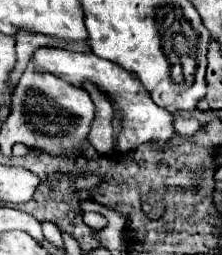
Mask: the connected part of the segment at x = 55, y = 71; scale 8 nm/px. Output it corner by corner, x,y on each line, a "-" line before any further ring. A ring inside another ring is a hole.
39,47
31,56
31,60
38,67
61,79
69,79
69,83
73,83
75,87
83,87
83,83
89,81
107,97
107,101
121,117
121,131
115,143
115,149
119,153
135,151
141,143
155,143
157,149
163,151
167,143
173,139
175,135
173,115
161,109
159,105
155,105
151,95
141,85
141,81
133,79
125,69
117,67
115,63
109,63
93,53
75,53
69,49
55,49
55,47

